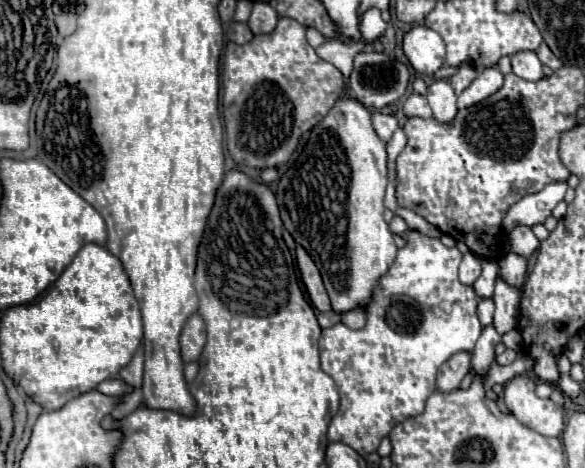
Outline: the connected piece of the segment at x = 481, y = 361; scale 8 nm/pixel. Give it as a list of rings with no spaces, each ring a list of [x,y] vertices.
[[[493,326],[483,328],[481,338],[477,340],[473,348],[473,370],[489,370],[495,360],[495,344],[501,340],[501,336],[495,332]]]

